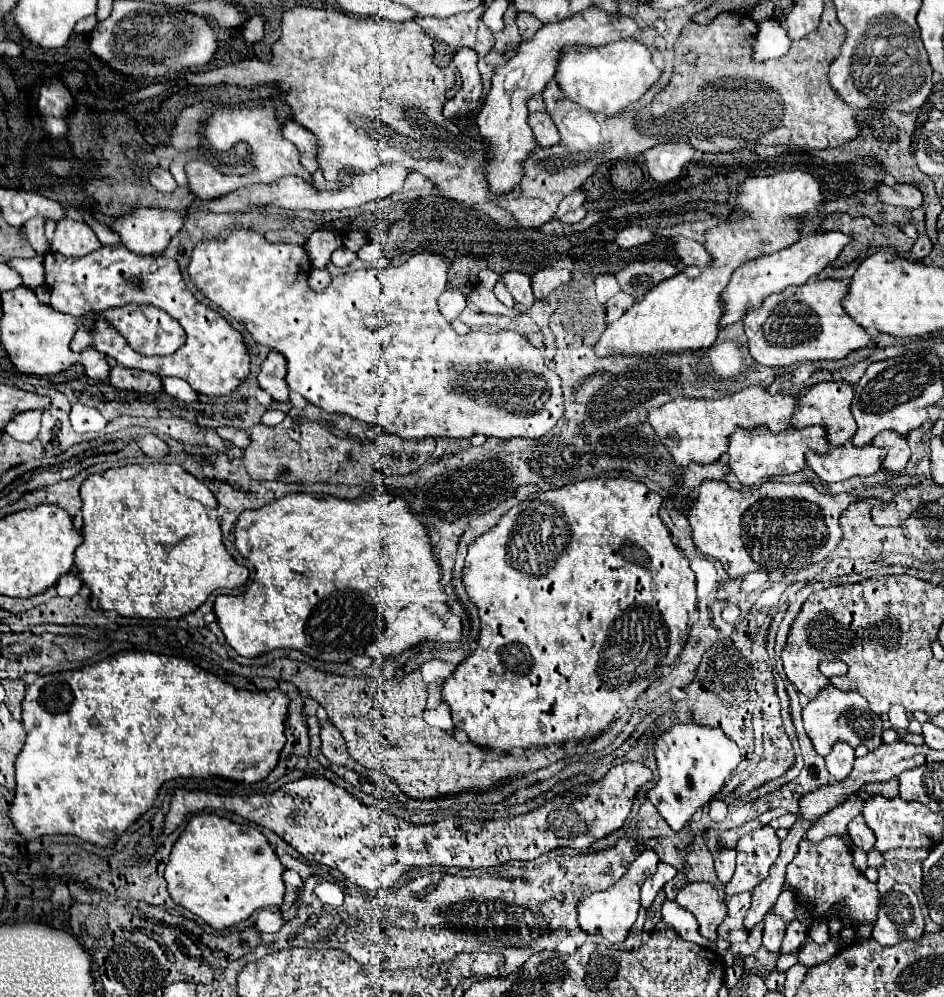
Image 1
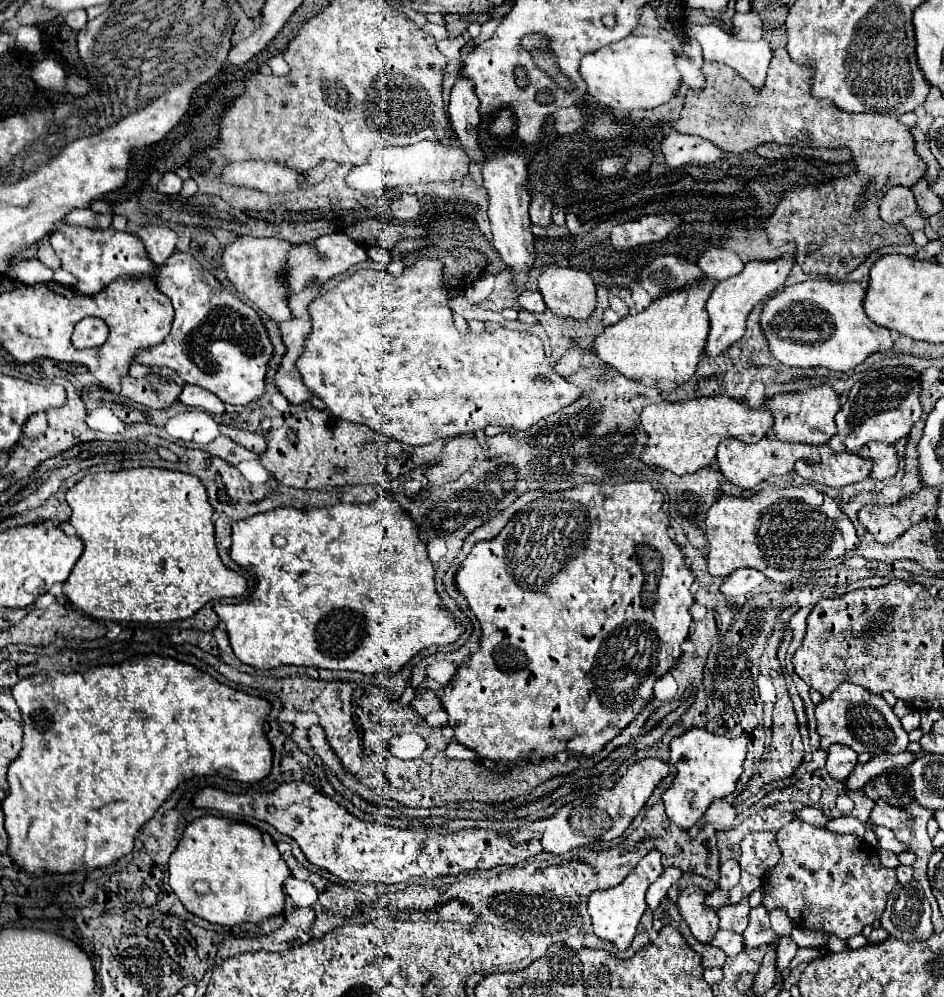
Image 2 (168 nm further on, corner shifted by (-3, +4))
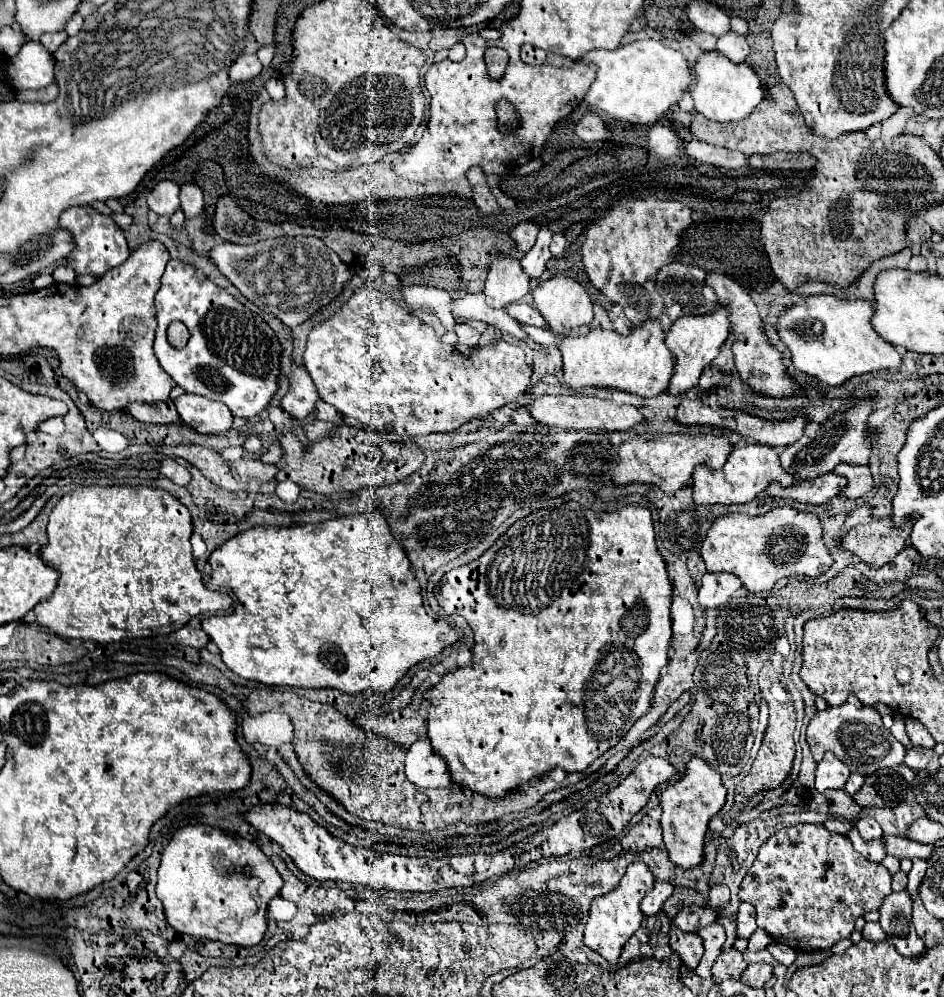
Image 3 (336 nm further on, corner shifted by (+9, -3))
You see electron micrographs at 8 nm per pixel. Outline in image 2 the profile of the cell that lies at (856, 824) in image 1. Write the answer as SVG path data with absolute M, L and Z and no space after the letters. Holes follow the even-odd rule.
M874 826L874 832L876 832L876 838L878 838L878 842L880 842L880 848L892 850L892 852L896 852L896 854L908 850L908 846L906 846L904 842L900 842L900 840L894 836L892 830L882 828L882 826Z

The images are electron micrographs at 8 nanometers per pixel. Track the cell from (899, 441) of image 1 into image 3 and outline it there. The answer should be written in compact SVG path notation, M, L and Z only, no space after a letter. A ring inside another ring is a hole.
M838 465L834 471L848 479L848 485L842 491L842 495L846 495L846 497L858 499L858 497L866 495L868 491L872 491L872 487L874 487L868 465Z

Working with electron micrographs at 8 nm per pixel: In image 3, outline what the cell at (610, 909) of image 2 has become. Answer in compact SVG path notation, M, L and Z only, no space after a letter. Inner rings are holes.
M638 861L628 865L626 875L622 877L620 885L612 893L606 893L604 897L598 897L596 901L592 901L590 911L588 911L588 923L584 929L584 945L594 949L596 953L600 953L608 963L616 963L620 957L622 945L636 933L636 929L640 927L640 923L644 919L638 905L652 887L654 887L654 877L652 877L648 865L638 863Z

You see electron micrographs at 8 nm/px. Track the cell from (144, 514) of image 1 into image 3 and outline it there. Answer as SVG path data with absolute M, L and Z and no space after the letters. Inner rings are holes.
M88 485L66 493L50 513L48 547L42 559L60 571L58 587L48 601L36 605L36 621L46 631L96 643L116 643L127 637L168 635L200 613L226 611L232 605L228 593L212 591L202 583L202 575L192 555L192 515L164 489L132 485Z

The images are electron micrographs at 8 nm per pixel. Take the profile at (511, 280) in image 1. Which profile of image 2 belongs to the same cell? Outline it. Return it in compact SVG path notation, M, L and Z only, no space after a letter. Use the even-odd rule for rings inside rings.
M524 290L518 298L520 306L528 312L544 312L546 310L546 304L542 300L542 294L540 292L532 292L532 290Z

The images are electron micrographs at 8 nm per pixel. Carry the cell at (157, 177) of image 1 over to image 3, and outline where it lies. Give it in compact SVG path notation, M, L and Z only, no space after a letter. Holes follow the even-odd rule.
M160 181L148 193L148 207L158 215L172 215L180 207L178 199L178 185L172 181Z

